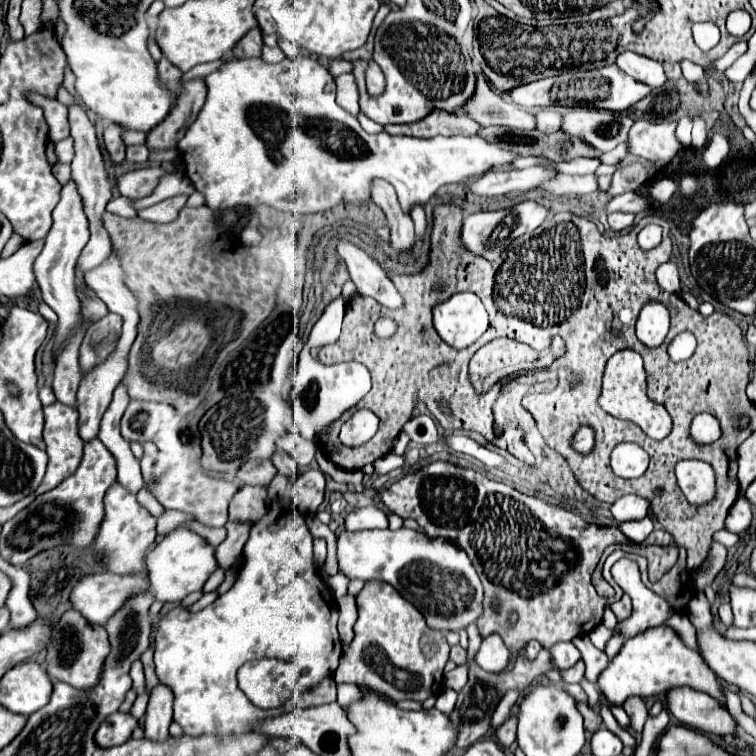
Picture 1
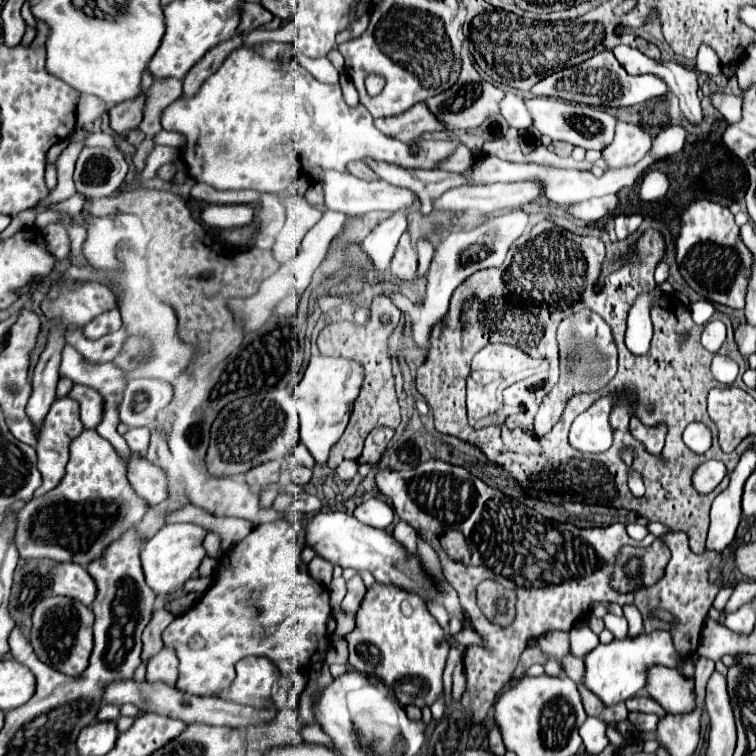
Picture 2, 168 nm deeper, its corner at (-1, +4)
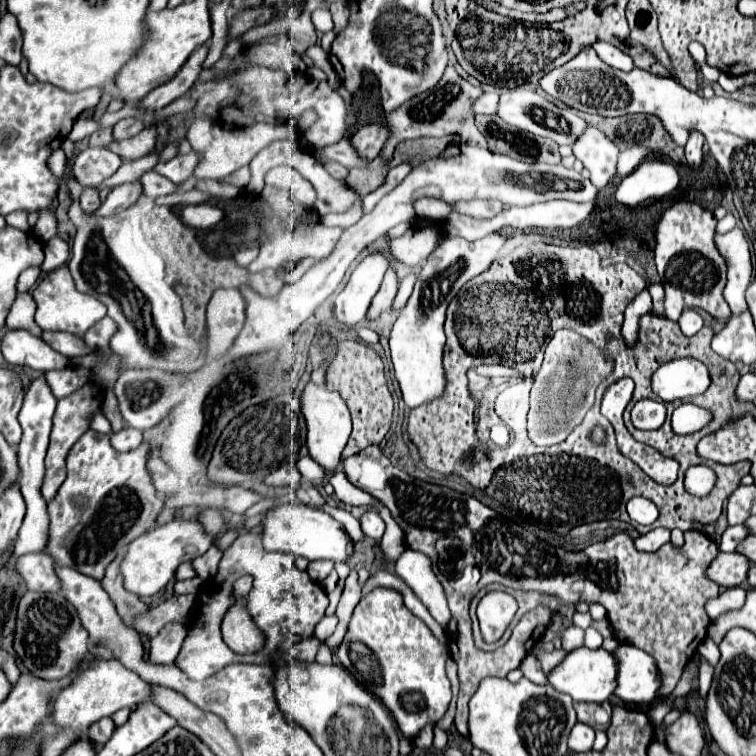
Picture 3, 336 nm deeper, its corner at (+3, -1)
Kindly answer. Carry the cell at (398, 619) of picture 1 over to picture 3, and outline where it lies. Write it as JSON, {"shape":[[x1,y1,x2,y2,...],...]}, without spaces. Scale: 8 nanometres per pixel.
{"shape":[[373,588,359,600,335,654,353,678,383,702,405,738,415,738,423,726,435,724,447,712,451,702,451,682,445,674,449,650,403,604,397,590]]}

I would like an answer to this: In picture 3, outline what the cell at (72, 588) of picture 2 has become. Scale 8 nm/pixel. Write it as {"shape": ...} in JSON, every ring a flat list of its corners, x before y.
{"shape":[[23,554,17,558,15,568,19,576,25,580,29,590,37,590,37,592,57,592,59,590,53,564,47,554]]}

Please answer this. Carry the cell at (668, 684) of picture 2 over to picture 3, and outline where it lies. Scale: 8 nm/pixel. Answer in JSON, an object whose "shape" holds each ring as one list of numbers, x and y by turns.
{"shape":[[621,644,611,652,617,662,617,688,615,696,623,702,655,702,659,690,659,674,655,660,643,650]]}

